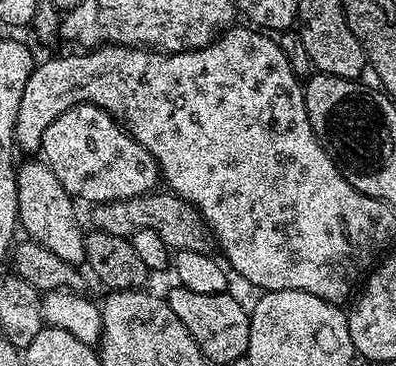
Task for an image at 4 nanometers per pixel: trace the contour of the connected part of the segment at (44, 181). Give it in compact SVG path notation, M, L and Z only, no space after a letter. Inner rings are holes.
M43 161L17 167L17 221L20 230L34 243L55 253L60 260L81 265L85 260L85 235L77 224L75 200L59 185L59 177Z

